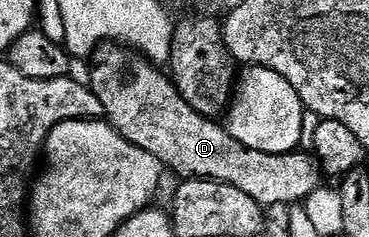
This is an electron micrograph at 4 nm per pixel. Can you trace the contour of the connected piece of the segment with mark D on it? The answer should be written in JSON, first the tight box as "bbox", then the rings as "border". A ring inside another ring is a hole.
{"bbox":[89,42,320,208],"border":[[[103,42],[89,59],[90,91],[104,104],[105,121],[124,140],[136,148],[144,148],[167,171],[179,179],[207,178],[232,184],[240,192],[248,192],[263,208],[289,208],[305,203],[320,189],[320,167],[306,152],[273,154],[245,147],[230,135],[221,121],[205,118],[176,88],[173,77],[138,51],[116,42]]]}

